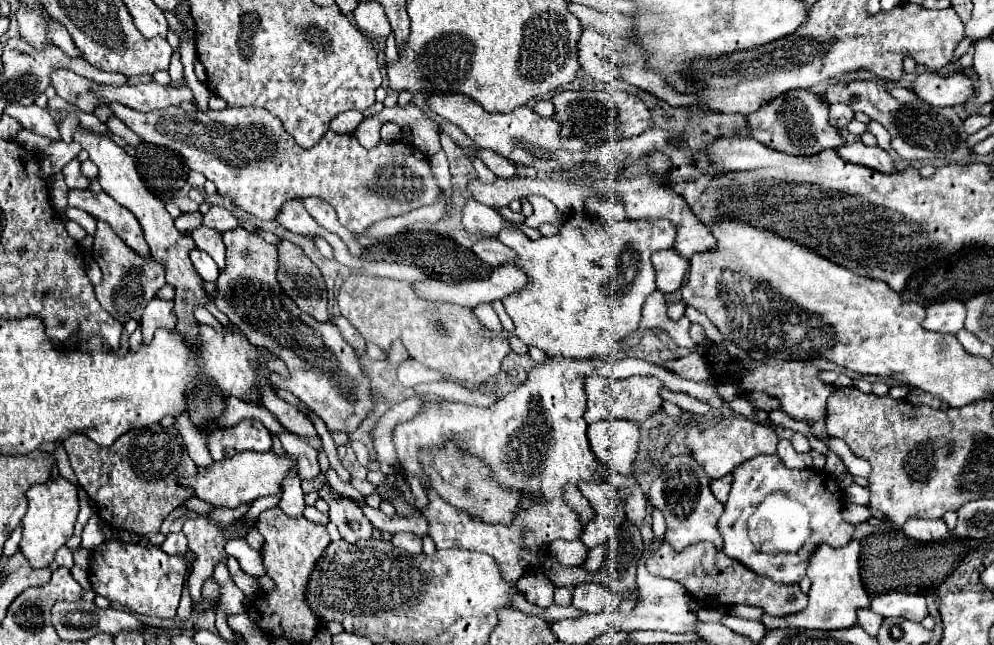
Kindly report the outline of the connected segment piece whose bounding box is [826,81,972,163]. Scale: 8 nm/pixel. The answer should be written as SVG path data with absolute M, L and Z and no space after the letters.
M848 81L848 83L834 83L826 89L828 103L844 103L850 105L854 111L862 111L870 115L870 119L882 123L888 133L892 135L894 151L912 161L912 159L940 159L944 163L958 163L972 155L966 145L966 131L964 121L956 115L952 107L932 107L924 101L900 103L892 97L890 89L882 81Z

